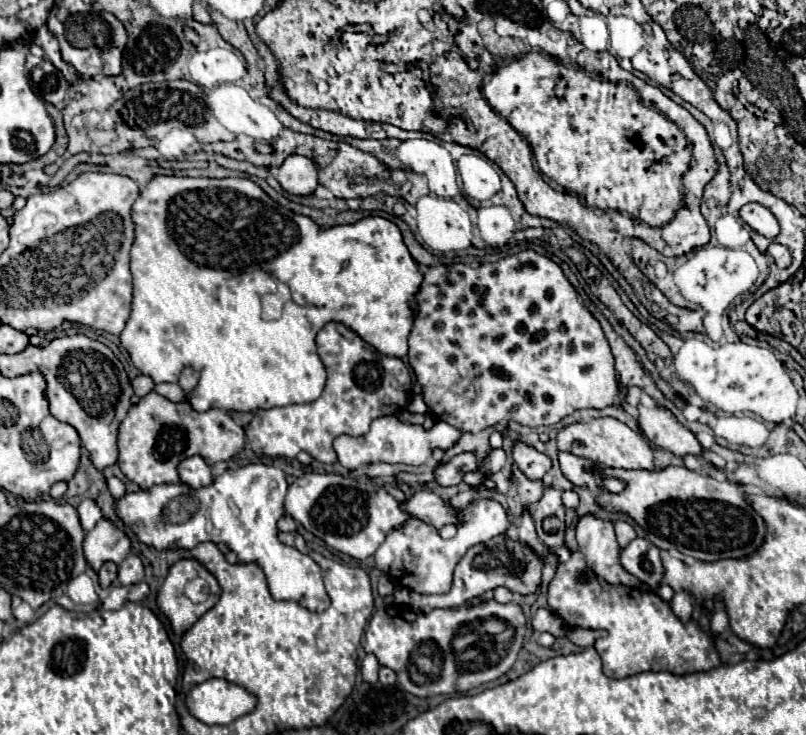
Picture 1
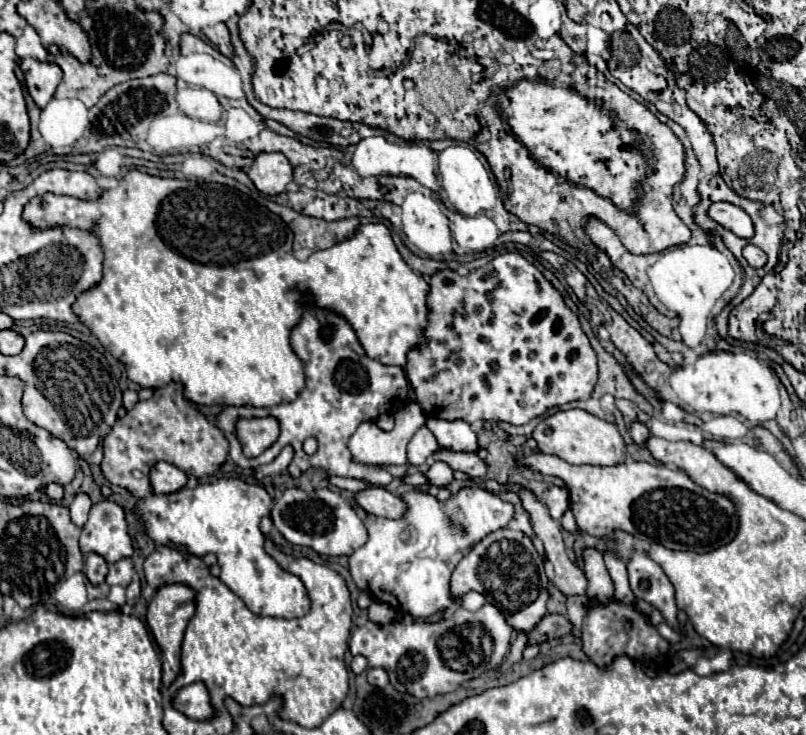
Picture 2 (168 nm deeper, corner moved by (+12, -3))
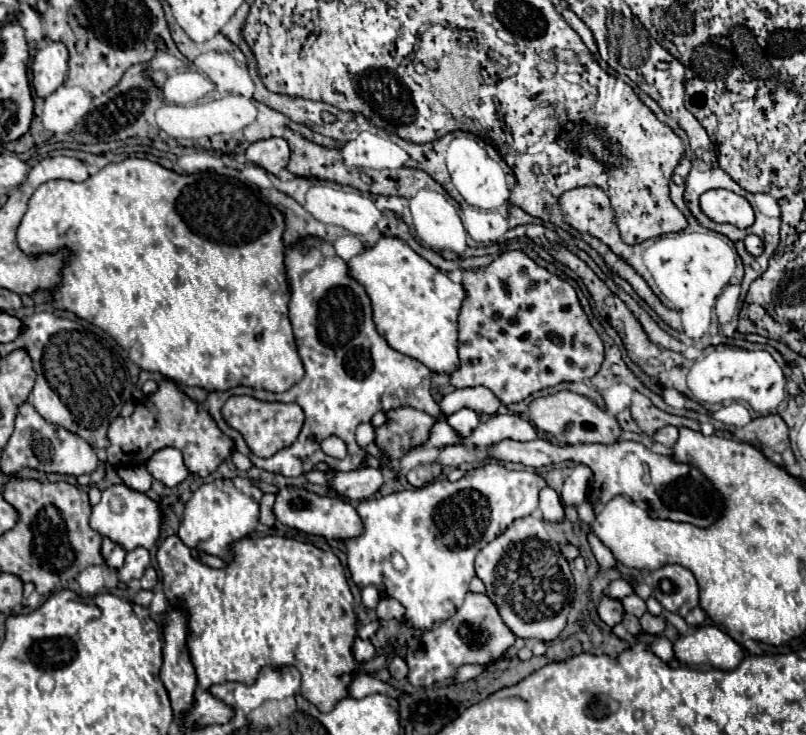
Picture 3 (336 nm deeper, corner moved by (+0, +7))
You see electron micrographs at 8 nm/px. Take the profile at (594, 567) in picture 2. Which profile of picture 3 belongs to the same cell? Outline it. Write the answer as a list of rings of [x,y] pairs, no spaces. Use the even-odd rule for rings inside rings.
[[[623,579],[613,581],[613,583],[607,587],[607,591],[605,591],[605,595],[611,595],[611,597],[615,597],[615,599],[623,599],[623,597],[627,597],[627,595],[631,595],[631,593],[635,593],[633,587],[631,587],[627,581],[623,581]]]

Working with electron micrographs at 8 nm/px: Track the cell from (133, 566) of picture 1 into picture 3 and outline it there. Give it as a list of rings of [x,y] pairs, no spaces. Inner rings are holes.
[[[137,547],[127,553],[125,565],[117,571],[119,581],[129,583],[131,579],[141,579],[149,565],[149,551],[145,547]]]

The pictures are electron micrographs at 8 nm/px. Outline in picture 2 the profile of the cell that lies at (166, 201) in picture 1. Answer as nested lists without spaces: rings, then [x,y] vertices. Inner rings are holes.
[[[137,169],[129,171],[119,187],[115,189],[107,189],[97,201],[81,201],[75,197],[59,197],[53,193],[35,197],[23,211],[25,221],[33,223],[39,229],[45,227],[55,227],[55,225],[71,225],[71,227],[79,227],[79,229],[93,229],[101,241],[103,253],[105,253],[105,261],[103,261],[103,281],[89,289],[87,293],[83,293],[75,305],[73,311],[77,313],[79,321],[85,323],[93,335],[101,341],[101,345],[105,349],[111,351],[113,357],[121,359],[121,363],[125,365],[127,377],[135,383],[139,383],[141,387],[163,387],[169,381],[181,381],[185,385],[185,397],[197,405],[245,405],[245,407],[273,407],[273,405],[281,405],[281,403],[289,403],[295,401],[301,393],[301,389],[305,387],[305,371],[301,365],[301,359],[293,353],[293,347],[289,345],[289,333],[293,329],[293,325],[297,325],[303,317],[303,307],[309,303],[315,303],[321,309],[333,309],[335,313],[341,313],[341,317],[345,317],[349,321],[349,325],[353,325],[353,331],[357,333],[357,339],[361,341],[365,353],[383,363],[383,365],[399,365],[405,367],[407,361],[407,351],[421,345],[425,341],[425,325],[427,325],[427,305],[425,305],[425,295],[429,291],[427,281],[417,275],[415,271],[411,271],[411,267],[403,261],[403,257],[399,255],[393,239],[391,239],[391,231],[383,225],[383,223],[367,223],[367,225],[359,225],[355,235],[347,237],[345,241],[333,243],[329,249],[319,249],[315,251],[309,259],[299,261],[293,253],[293,231],[281,221],[281,217],[277,217],[275,213],[267,211],[265,207],[257,205],[249,195],[231,189],[227,185],[219,185],[219,183],[205,183],[203,189],[197,181],[187,181],[187,179],[161,179],[161,177],[151,177],[147,173],[141,173]]]

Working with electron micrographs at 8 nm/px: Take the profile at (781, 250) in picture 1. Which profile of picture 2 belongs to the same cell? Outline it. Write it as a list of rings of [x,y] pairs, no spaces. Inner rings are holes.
[[[747,245],[743,249],[743,257],[749,261],[751,267],[755,269],[761,269],[765,263],[767,263],[767,257],[765,257],[765,251],[763,249],[757,249],[755,245]]]

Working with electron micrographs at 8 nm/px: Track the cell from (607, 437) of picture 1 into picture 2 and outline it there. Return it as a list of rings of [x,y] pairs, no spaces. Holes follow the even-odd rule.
[[[583,409],[559,411],[547,417],[535,427],[533,439],[537,441],[537,447],[541,453],[557,455],[563,461],[573,465],[619,465],[627,457],[625,441],[617,431],[617,425],[603,421]]]

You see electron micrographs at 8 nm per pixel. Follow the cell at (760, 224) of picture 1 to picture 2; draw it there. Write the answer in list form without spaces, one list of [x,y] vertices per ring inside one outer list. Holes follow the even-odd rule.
[[[715,203],[709,209],[709,217],[715,219],[719,225],[723,225],[725,229],[733,231],[737,237],[749,239],[755,233],[753,221],[751,217],[737,205],[729,205],[729,203]]]

